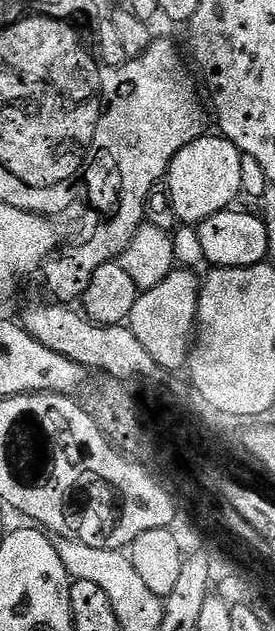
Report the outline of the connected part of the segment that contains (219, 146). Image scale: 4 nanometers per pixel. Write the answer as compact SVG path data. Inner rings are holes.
M206 135L187 143L179 155L169 164L167 184L170 189L170 203L178 222L194 227L211 219L211 215L230 208L233 201L243 193L245 172L241 166L243 154L225 137Z

